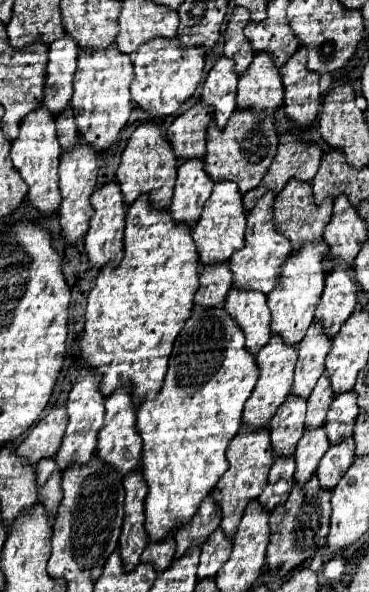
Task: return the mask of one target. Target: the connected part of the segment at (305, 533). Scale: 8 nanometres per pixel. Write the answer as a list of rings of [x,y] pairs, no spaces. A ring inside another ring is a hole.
[[[312,475],[302,487],[294,483],[294,489],[286,503],[278,505],[270,517],[270,543],[268,543],[268,569],[278,575],[286,575],[306,559],[314,557],[314,553],[326,545],[326,535],[330,529],[330,489],[322,489],[316,475]]]

